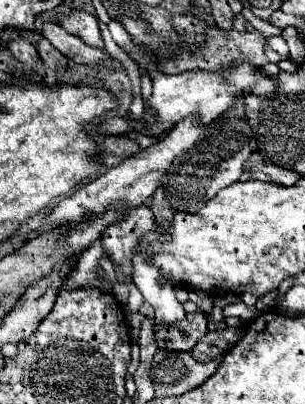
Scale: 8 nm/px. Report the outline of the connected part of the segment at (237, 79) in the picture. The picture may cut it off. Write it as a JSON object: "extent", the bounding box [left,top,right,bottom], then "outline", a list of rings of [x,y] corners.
{"extent":[98,21,274,137],"outline":[[[110,21],[108,29],[112,33],[112,39],[118,43],[118,47],[128,51],[128,55],[140,67],[144,67],[150,73],[154,87],[152,87],[152,95],[144,103],[144,121],[138,121],[132,115],[128,115],[128,117],[110,117],[110,119],[102,121],[102,125],[98,127],[98,133],[102,133],[102,135],[128,135],[128,133],[140,131],[140,133],[158,137],[158,135],[168,133],[170,129],[174,129],[178,121],[182,121],[186,117],[192,117],[192,115],[200,115],[200,123],[212,123],[242,93],[254,93],[254,95],[272,95],[274,93],[274,83],[268,79],[268,75],[264,71],[260,71],[258,67],[250,67],[246,63],[238,65],[238,67],[232,67],[226,73],[186,71],[186,73],[178,73],[178,75],[164,75],[164,73],[156,71],[156,63],[152,63],[150,57],[140,53],[140,49],[134,45],[132,37],[124,31],[124,27],[120,23]]]}

